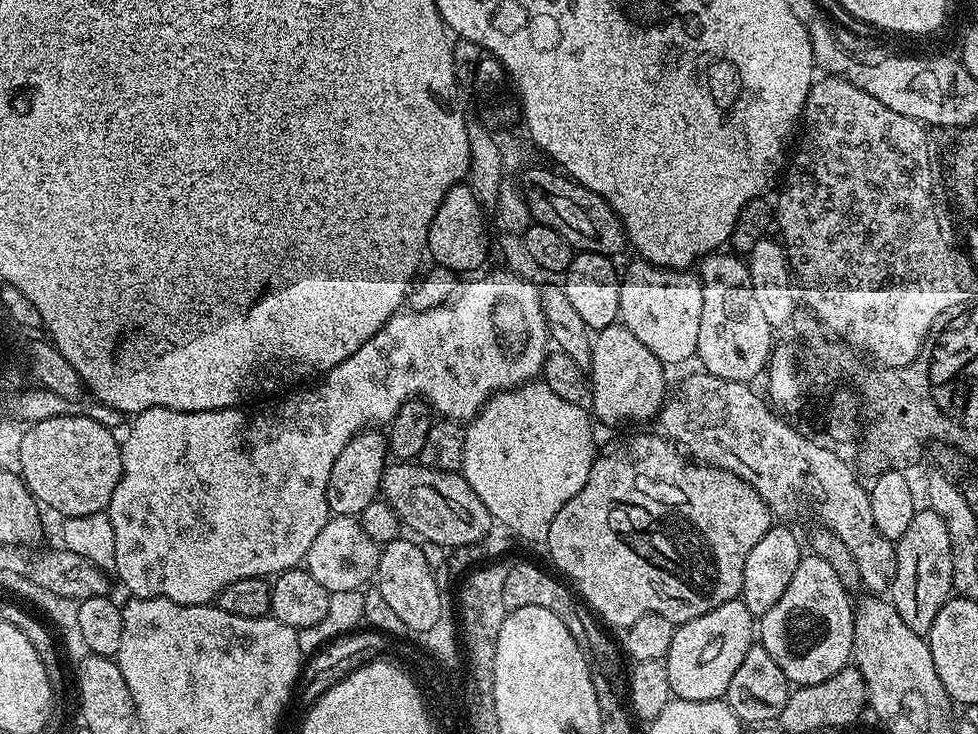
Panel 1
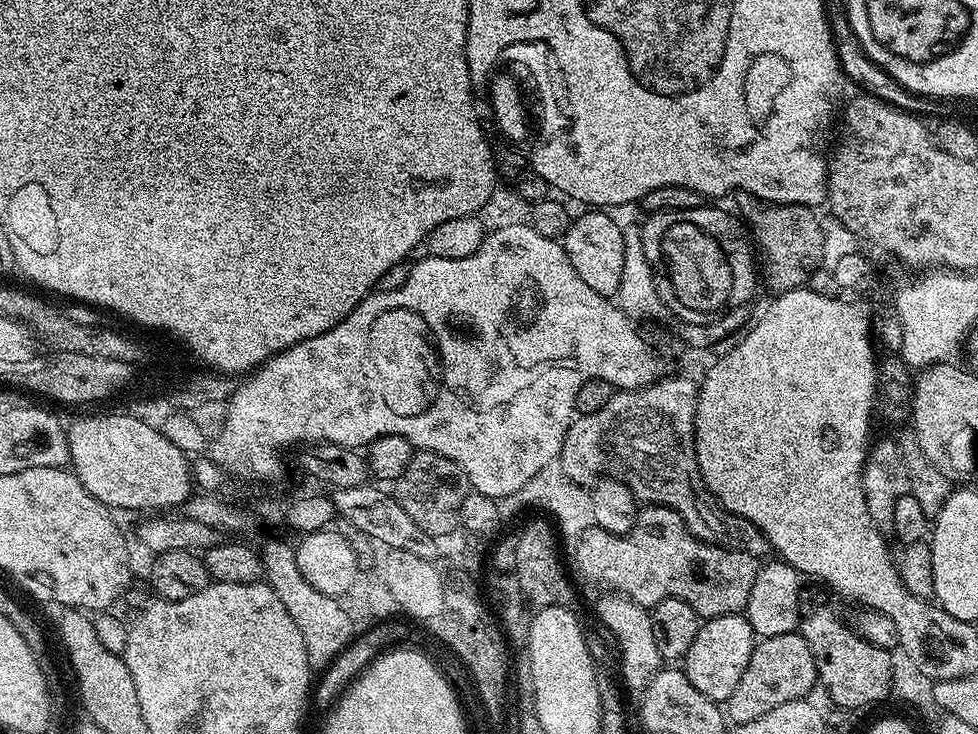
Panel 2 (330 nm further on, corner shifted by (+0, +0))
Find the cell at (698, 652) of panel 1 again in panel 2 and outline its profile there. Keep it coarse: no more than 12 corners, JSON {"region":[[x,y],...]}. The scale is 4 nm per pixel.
{"region":[[747,615],[705,619],[682,671],[727,702],[758,637]]}

